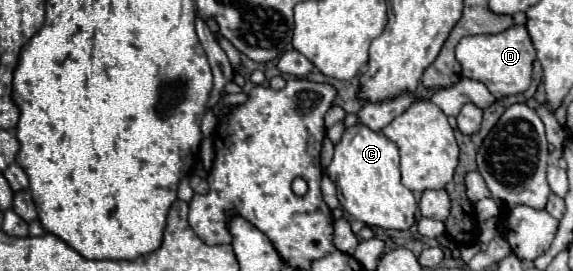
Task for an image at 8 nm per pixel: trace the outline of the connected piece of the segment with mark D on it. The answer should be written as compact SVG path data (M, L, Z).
M512 25L502 35L474 35L462 39L456 47L456 59L462 63L464 77L484 83L492 95L500 97L500 95L516 95L530 87L536 51L526 33L526 27Z

